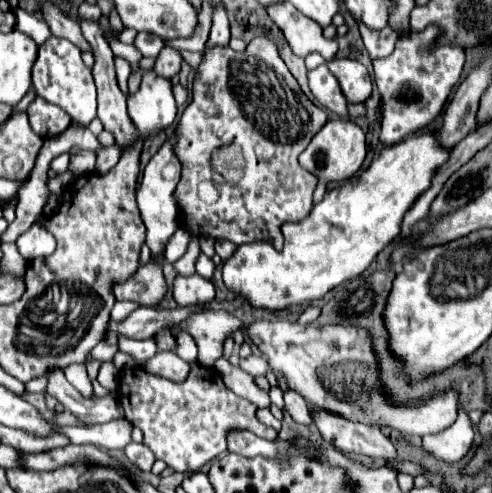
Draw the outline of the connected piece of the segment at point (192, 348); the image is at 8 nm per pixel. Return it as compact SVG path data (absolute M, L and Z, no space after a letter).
M180 332L180 334L176 334L176 340L178 340L178 348L174 352L186 362L194 362L198 356L198 348L196 348L194 338L186 332Z

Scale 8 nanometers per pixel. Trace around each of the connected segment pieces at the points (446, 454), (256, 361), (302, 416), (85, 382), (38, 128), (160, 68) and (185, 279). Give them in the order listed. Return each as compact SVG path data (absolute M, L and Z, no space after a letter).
M460 412L456 422L450 428L446 428L444 432L432 434L432 436L424 436L422 448L428 454L434 454L438 460L458 462L470 452L472 442L474 442L472 422L470 422L468 414Z
M252 354L247 359L240 359L240 367L252 376L265 376L272 371L267 360Z
M284 394L284 402L286 402L286 412L292 416L294 422L298 424L312 424L312 418L310 418L310 412L308 412L308 406L306 406L306 400L300 396L300 394Z
M70 364L68 368L64 368L66 380L82 394L82 396L94 396L92 390L92 382L86 376L86 366L84 364Z
M40 96L28 106L26 114L30 118L32 130L42 138L52 138L62 134L72 122L68 112L64 112L62 108L56 108L56 104L48 104Z
M164 46L162 52L156 58L154 72L160 74L160 76L164 76L164 78L172 78L174 74L180 72L180 64L182 64L180 52L174 50L174 48L170 48L170 46Z
M176 276L172 286L172 296L178 306L184 304L208 304L214 300L214 286L210 280L194 276Z

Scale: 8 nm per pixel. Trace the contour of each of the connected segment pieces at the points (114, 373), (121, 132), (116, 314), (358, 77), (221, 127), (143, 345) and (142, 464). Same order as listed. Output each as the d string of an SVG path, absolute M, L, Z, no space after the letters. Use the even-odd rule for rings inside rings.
M102 362L100 372L98 372L98 382L104 388L116 390L118 388L118 374L120 374L120 370L114 366L114 362Z
M80 22L82 24L82 34L84 38L88 40L88 44L92 46L92 54L94 54L94 66L92 66L92 76L94 76L94 82L96 82L96 88L98 88L98 118L102 120L104 128L110 130L116 138L116 144L120 144L122 148L132 144L136 140L136 128L132 124L132 120L128 118L128 112L126 112L126 96L122 94L122 90L118 88L116 84L116 74L114 74L114 68L112 68L112 50L108 46L108 42L104 40L102 36L102 30L98 24L94 22Z
M116 302L114 304L114 308L112 308L112 312L110 312L110 320L114 320L114 322L120 322L120 320L124 320L130 312L134 312L138 308L138 304L132 304L132 302Z
M336 58L326 62L328 70L336 76L344 96L352 104L366 102L372 94L372 78L368 70L358 62L350 58Z
M256 36L244 52L234 52L232 48L214 48L204 52L204 60L198 68L194 80L192 102L182 112L174 134L176 134L176 158L182 164L182 176L176 186L176 204L180 208L180 226L192 236L208 236L214 240L230 240L236 246L250 242L270 242L276 250L282 248L282 224L298 222L312 210L312 194L318 178L304 170L298 162L300 152L308 146L308 140L326 124L328 116L324 108L318 108L308 100L308 96L298 86L296 78L286 68L278 54L276 44L268 36ZM238 144L244 154L244 174L236 182L224 180L218 172L214 174L210 158L214 148ZM212 182L218 190L216 202L204 202L198 194L198 184Z
M120 338L119 350L130 355L138 365L145 365L157 351L156 342L152 338L145 340L134 340Z
M130 442L126 446L126 456L128 460L138 466L142 472L150 472L152 464L154 464L154 456L152 456L152 450L148 450L144 444L136 444L136 442Z

